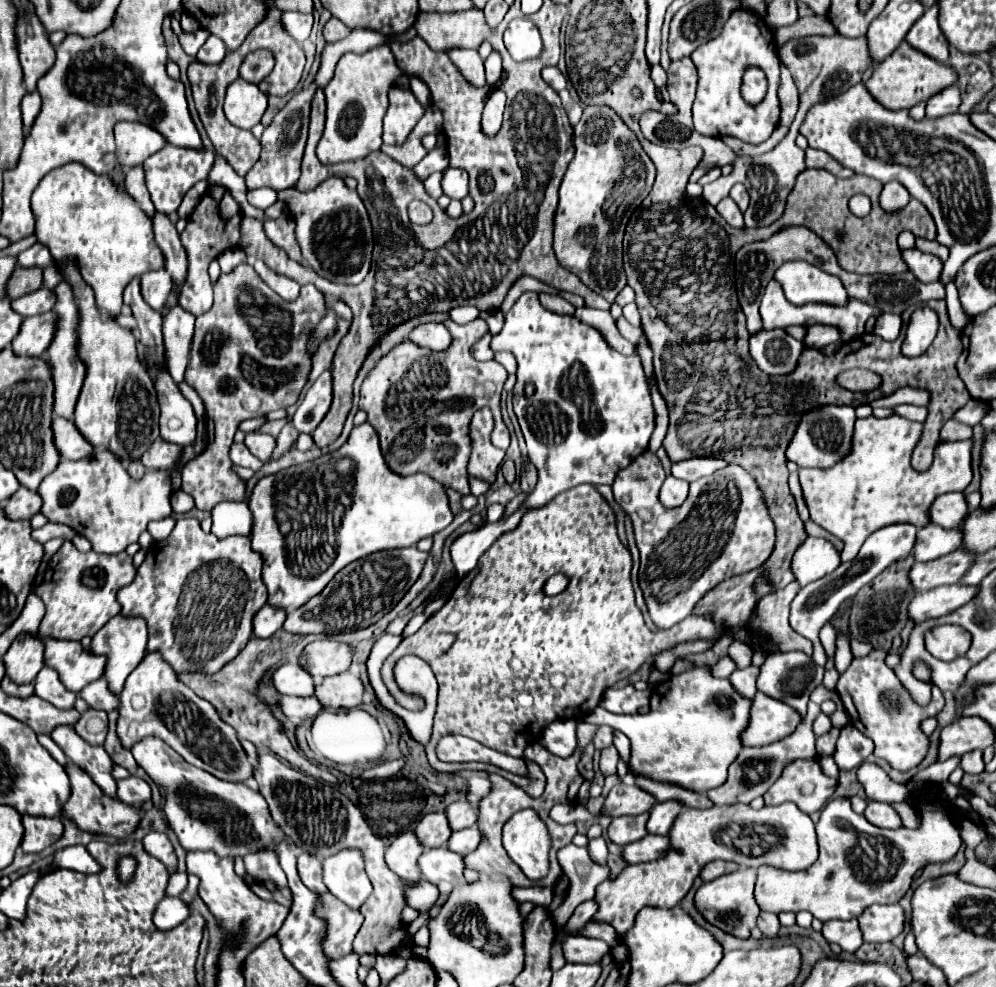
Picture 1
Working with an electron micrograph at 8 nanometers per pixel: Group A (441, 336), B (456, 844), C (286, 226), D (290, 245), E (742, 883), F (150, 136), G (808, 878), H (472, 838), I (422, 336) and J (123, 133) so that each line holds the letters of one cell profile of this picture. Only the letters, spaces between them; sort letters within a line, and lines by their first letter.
A I
B H
C D
E
F J
G

